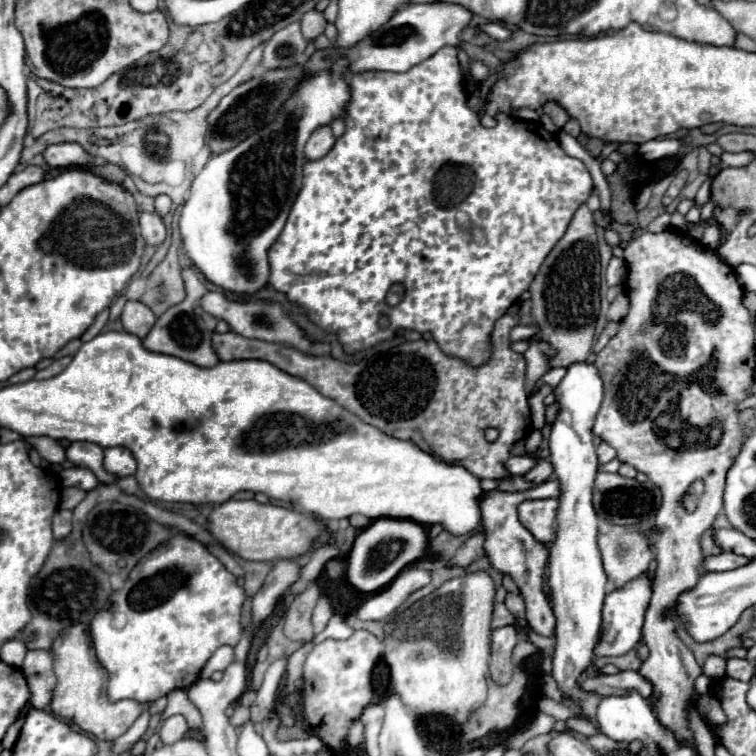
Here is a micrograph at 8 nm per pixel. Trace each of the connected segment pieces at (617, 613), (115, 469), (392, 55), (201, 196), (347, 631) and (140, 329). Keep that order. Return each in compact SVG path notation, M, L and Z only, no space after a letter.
M640 575L638 579L630 581L622 589L616 589L606 595L604 609L602 609L602 643L594 647L594 655L598 657L624 655L638 645L642 637L642 623L644 623L644 613L648 609L650 597L652 597L652 581L648 579L648 575Z
M124 447L104 449L104 467L108 473L112 473L118 479L136 473L136 461L134 461L132 453Z
M434 1L434 3L422 3L422 5L406 5L406 7L402 7L402 11L396 11L390 17L390 23L384 23L378 31L374 31L374 35L368 35L366 39L362 39L362 43L358 43L358 47L354 47L354 51L350 51L350 73L408 71L410 67L422 63L430 55L434 55L444 45L454 45L456 47L458 45L456 39L460 37L462 29L468 27L470 19L472 19L472 13L464 7L460 7L460 5L454 5L454 3Z
M338 59L330 71L300 83L296 93L282 105L272 123L250 135L246 141L238 143L234 149L212 157L194 179L190 197L180 211L178 227L186 257L210 283L236 295L254 295L268 285L268 249L278 239L288 219L290 207L294 205L294 199L302 187L304 145L314 129L324 123L332 123L336 117L344 117L344 107L350 99L350 89L344 79L344 71L346 61Z
M332 615L328 625L324 627L324 631L316 637L320 637L320 641L324 639L348 639L354 633L354 629L346 623L346 619L342 615Z
M128 301L124 305L120 321L122 321L126 333L140 335L140 339L144 339L144 335L150 333L150 327L154 327L156 317L154 317L152 309L142 305L140 301Z

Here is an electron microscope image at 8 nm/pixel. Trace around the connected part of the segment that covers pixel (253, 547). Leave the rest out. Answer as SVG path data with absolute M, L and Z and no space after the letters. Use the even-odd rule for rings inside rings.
M230 499L212 509L212 513L208 515L208 531L212 531L212 537L220 541L228 551L236 553L242 559L276 561L300 557L326 529L310 513L298 513L270 503L262 505L258 501Z

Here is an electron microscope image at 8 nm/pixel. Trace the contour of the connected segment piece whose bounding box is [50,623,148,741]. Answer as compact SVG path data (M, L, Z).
M84 623L72 625L60 633L60 637L54 641L52 657L54 657L54 671L58 677L58 685L56 685L54 697L50 701L52 713L74 721L80 729L96 735L96 739L102 739L102 741L118 739L120 735L124 735L130 729L130 725L136 721L136 717L144 709L148 709L148 705L130 701L130 699L124 699L118 703L108 701L108 697L106 697L108 673L94 655L88 627Z

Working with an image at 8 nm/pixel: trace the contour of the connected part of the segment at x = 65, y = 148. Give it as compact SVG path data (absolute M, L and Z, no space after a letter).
M60 143L60 145L50 145L42 153L44 161L50 167L74 167L74 165L90 165L88 163L88 153L76 145L76 143Z

